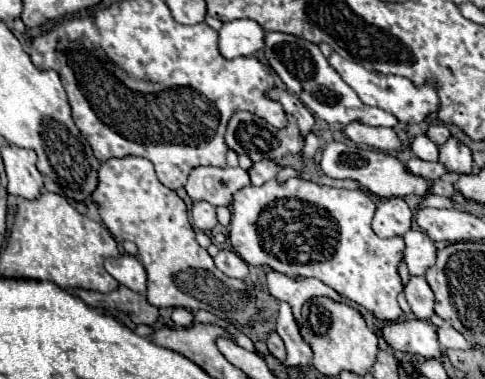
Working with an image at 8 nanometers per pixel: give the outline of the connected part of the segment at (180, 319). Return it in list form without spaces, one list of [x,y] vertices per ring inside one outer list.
[[[175,308],[173,314],[171,314],[171,318],[173,318],[175,326],[181,326],[181,328],[191,328],[193,322],[195,322],[193,314],[189,310],[185,310],[185,308]]]

